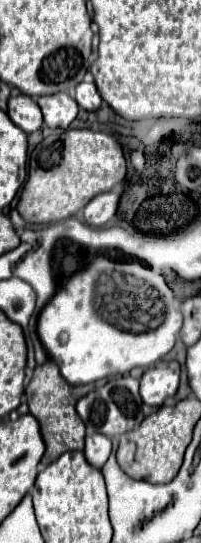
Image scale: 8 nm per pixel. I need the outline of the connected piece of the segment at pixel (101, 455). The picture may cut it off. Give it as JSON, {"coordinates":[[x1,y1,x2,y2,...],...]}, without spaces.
{"coordinates":[[88,434,86,436,86,446,84,446,84,456,94,468,102,468,112,452,112,444,108,436,102,434]]}

